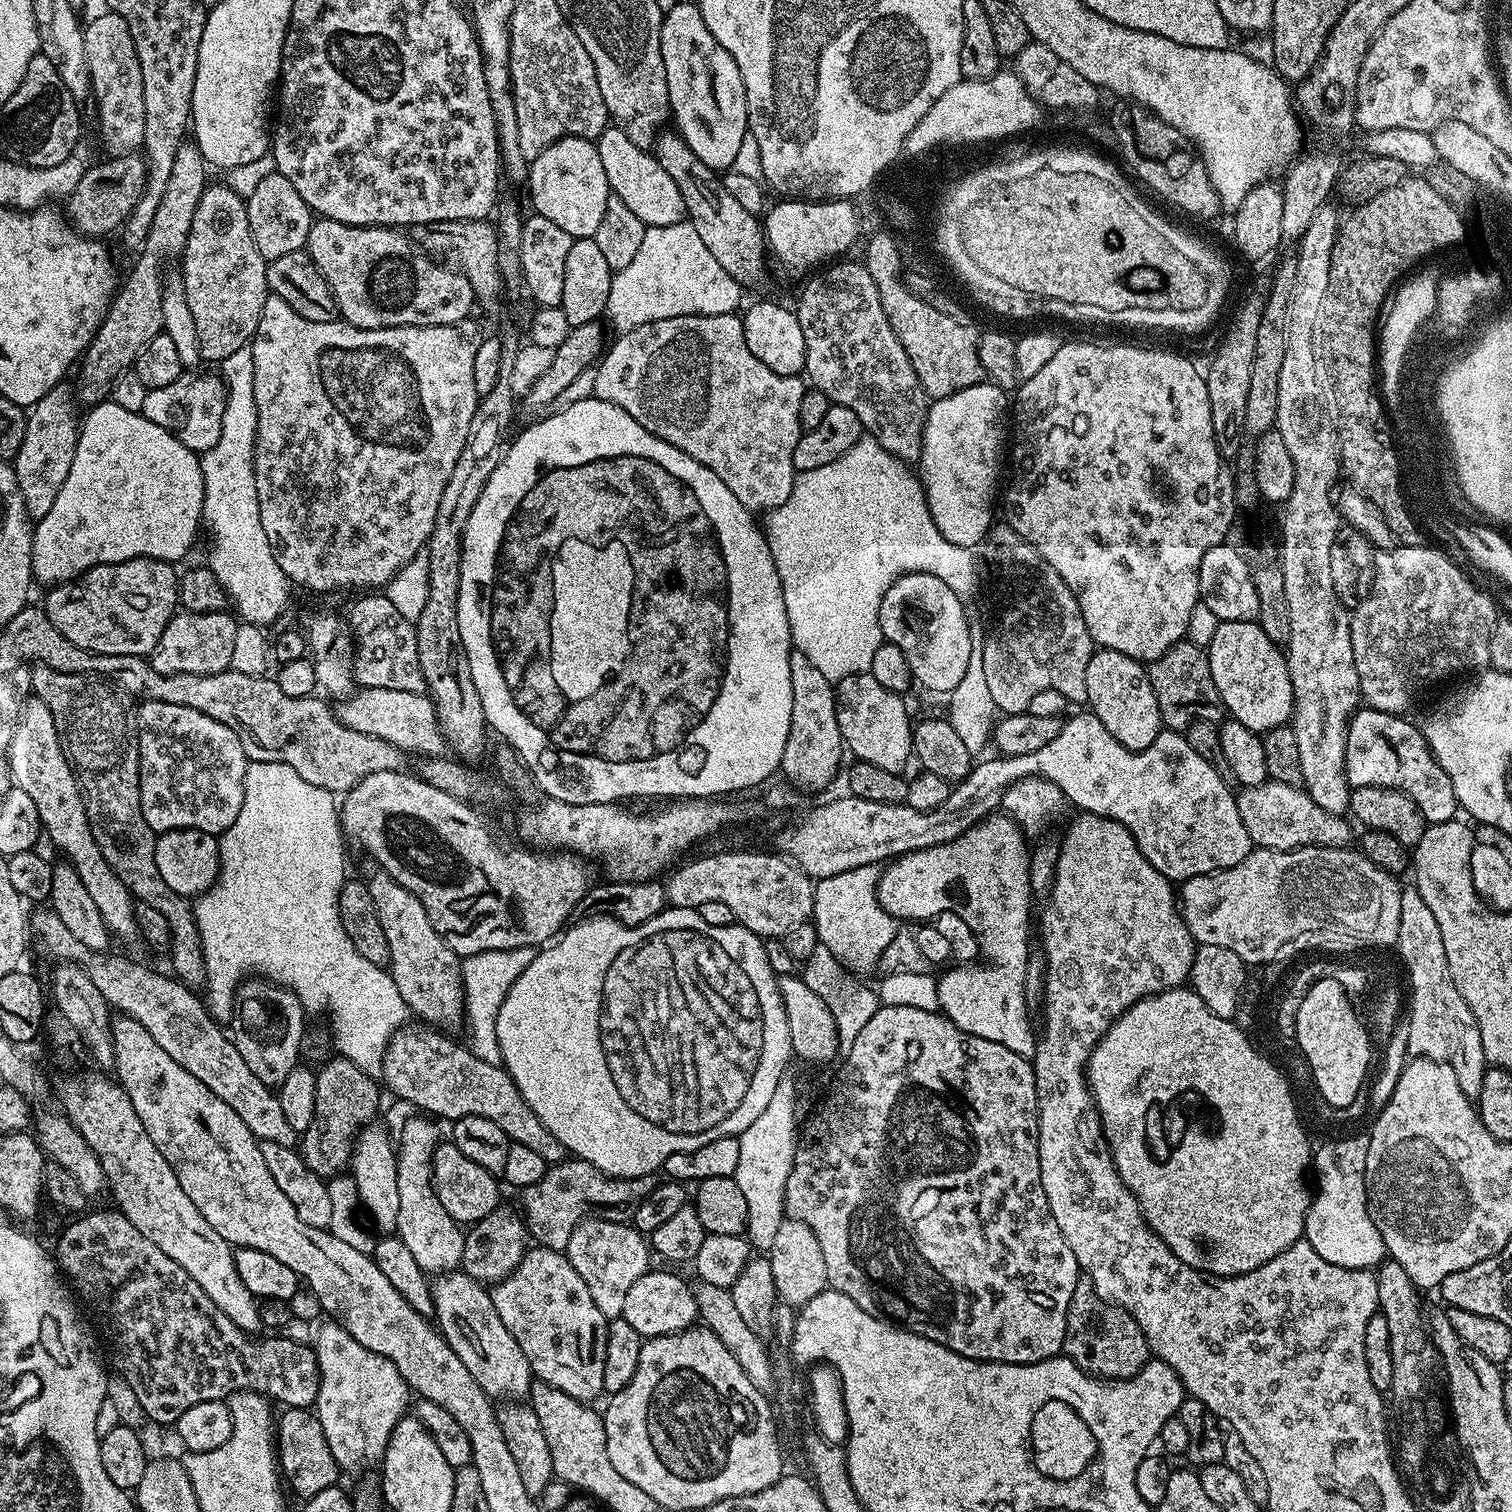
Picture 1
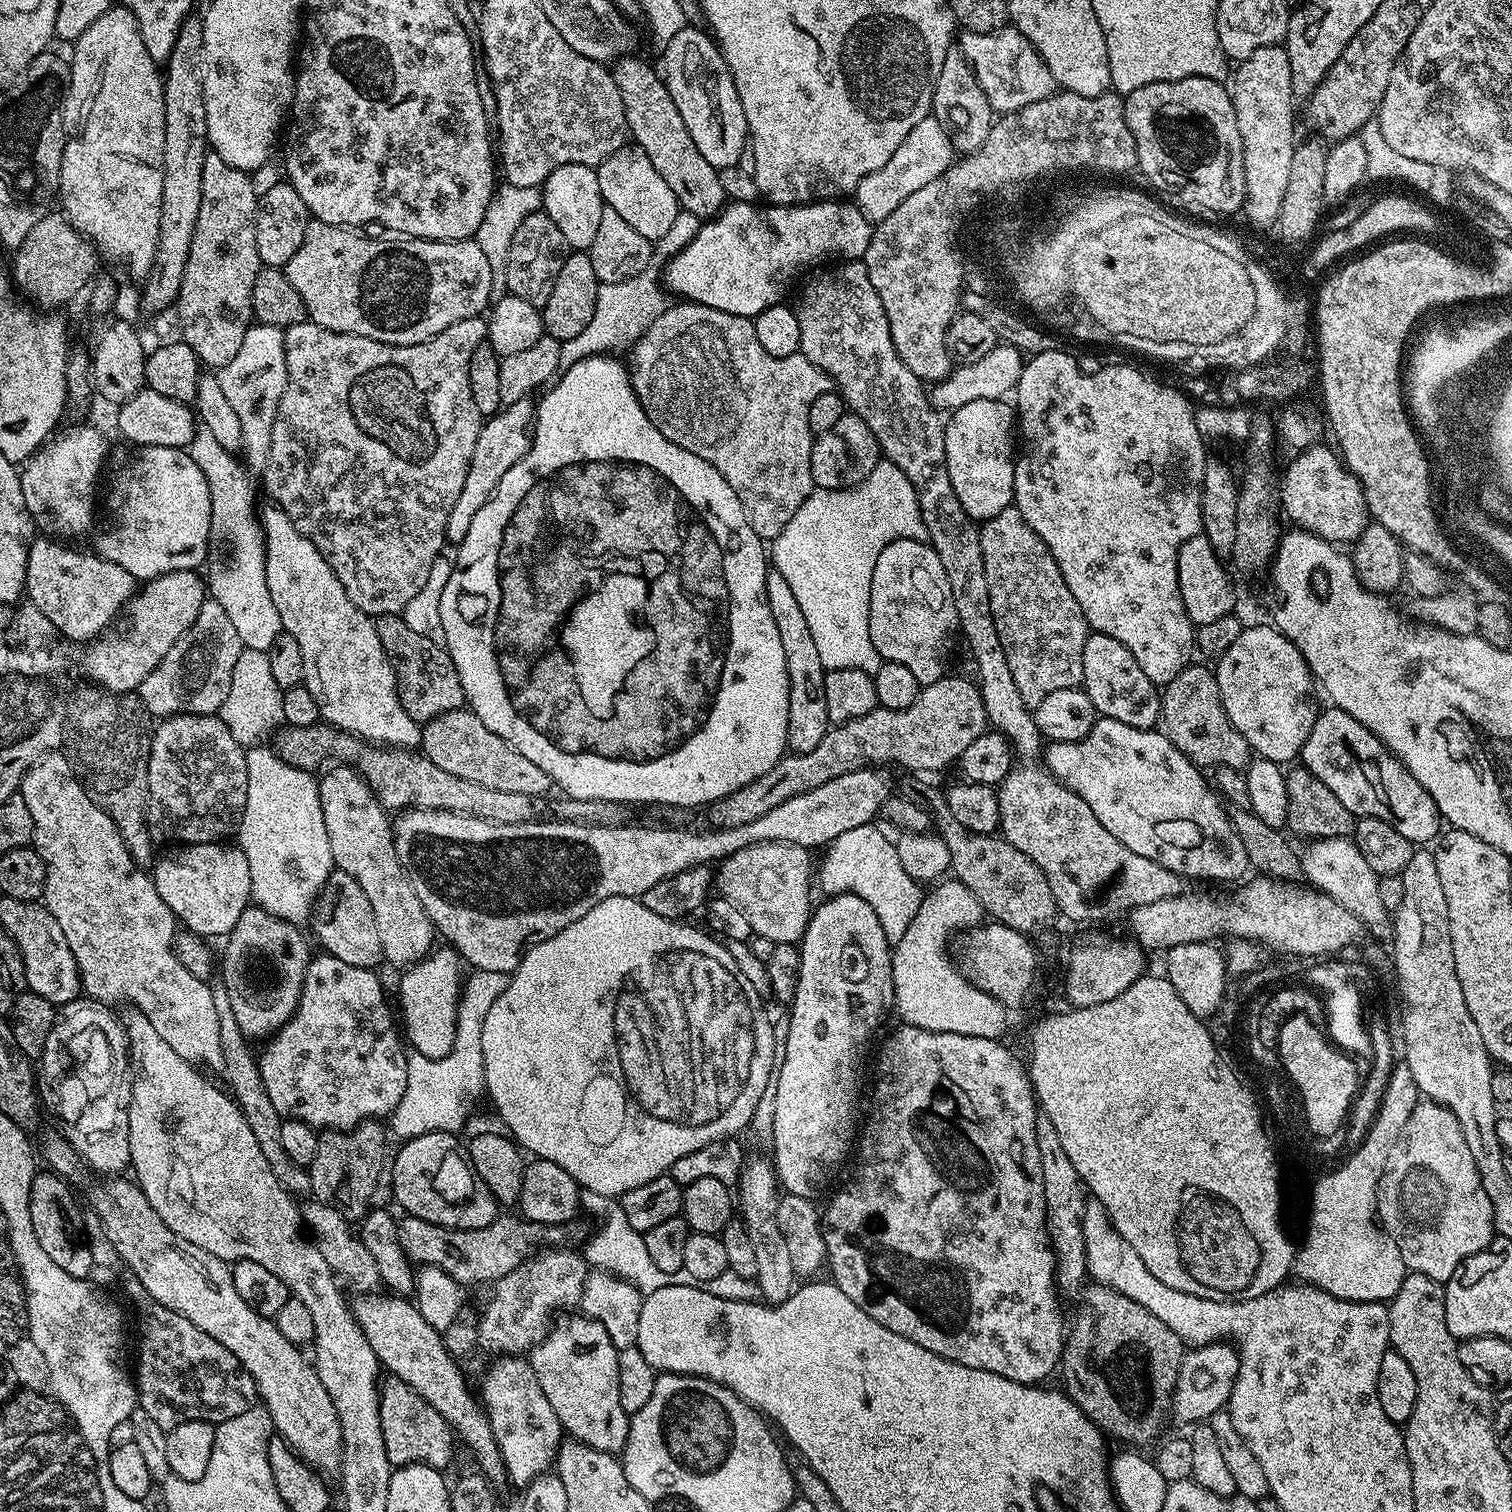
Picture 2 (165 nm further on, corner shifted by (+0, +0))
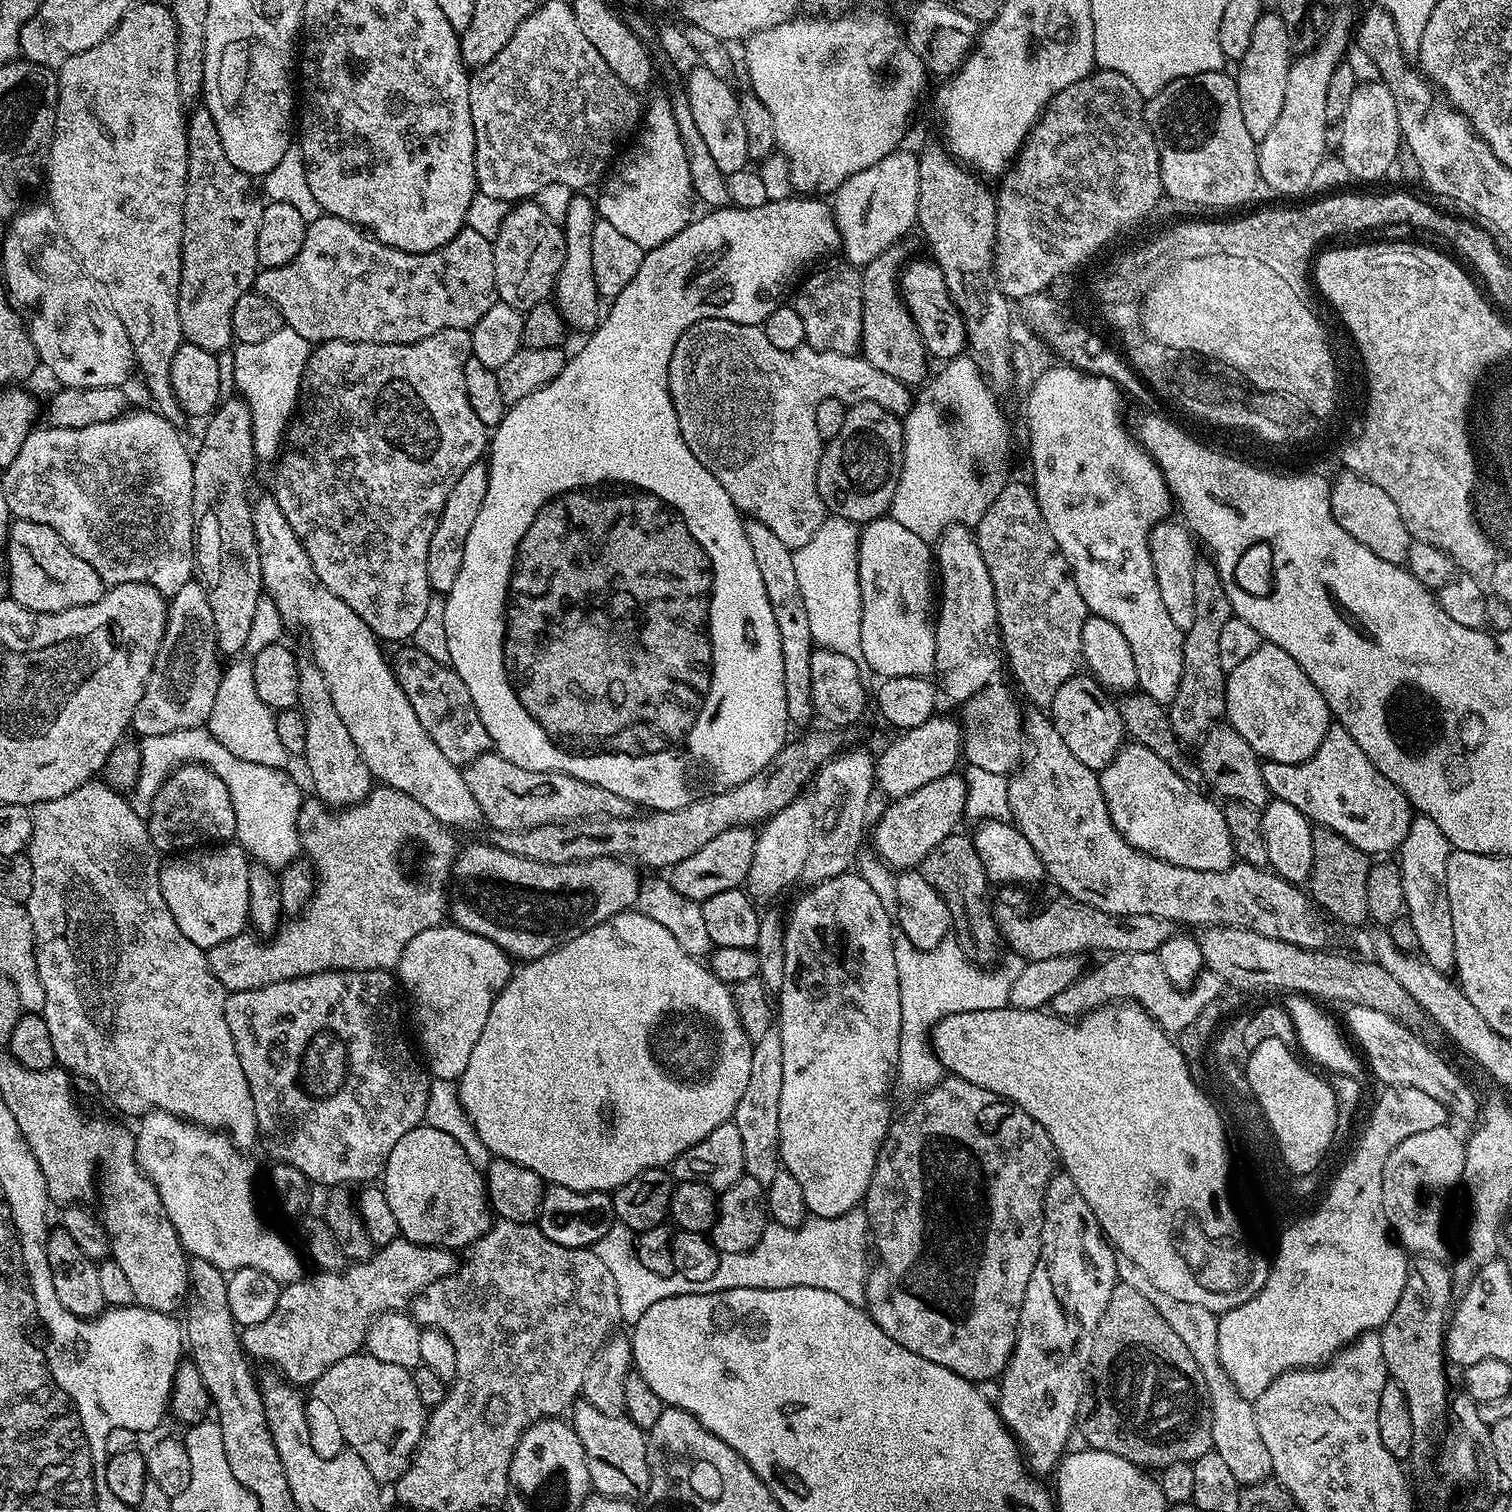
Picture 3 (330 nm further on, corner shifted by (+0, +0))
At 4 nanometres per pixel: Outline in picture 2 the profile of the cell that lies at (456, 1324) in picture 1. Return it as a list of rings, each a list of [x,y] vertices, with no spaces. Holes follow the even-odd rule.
[[[500,1354],[495,1357],[496,1360],[488,1368],[488,1373],[484,1376],[484,1396],[482,1392],[482,1403],[484,1405],[484,1411],[488,1414],[488,1421],[490,1426],[494,1430],[494,1438],[498,1442],[498,1450],[502,1454],[502,1462],[506,1466],[508,1471],[508,1479],[514,1485],[520,1484],[519,1486],[527,1486],[530,1481],[535,1480],[537,1476],[543,1476],[555,1465],[556,1454],[560,1450],[562,1443],[562,1429],[558,1422],[558,1414],[554,1414],[553,1408],[550,1406],[550,1401],[546,1398],[546,1393],[542,1391],[541,1384],[538,1383],[538,1374],[534,1374],[531,1363],[523,1355],[520,1354]]]

